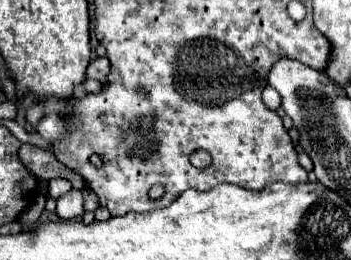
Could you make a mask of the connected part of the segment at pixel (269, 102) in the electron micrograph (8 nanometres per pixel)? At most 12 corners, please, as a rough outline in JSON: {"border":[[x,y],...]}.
{"border":[[271,86],[263,90],[263,102],[271,110],[281,106],[277,90]]}

